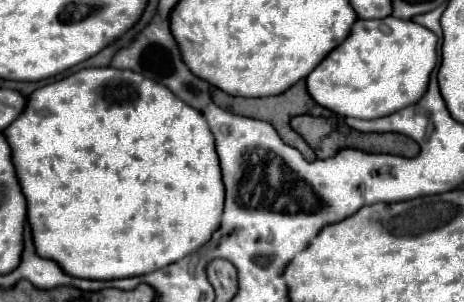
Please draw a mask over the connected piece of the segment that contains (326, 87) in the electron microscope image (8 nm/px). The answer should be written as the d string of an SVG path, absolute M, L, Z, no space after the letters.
M395 17L375 19L375 21L355 21L351 35L335 49L331 51L307 77L307 91L309 95L325 109L339 113L343 117L355 117L355 119L379 119L383 115L391 115L395 111L401 111L413 103L417 103L429 85L429 75L437 65L437 41L439 37L413 23L403 21Z

